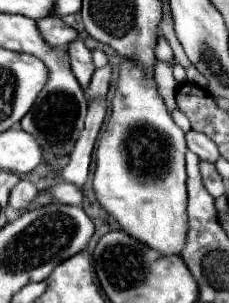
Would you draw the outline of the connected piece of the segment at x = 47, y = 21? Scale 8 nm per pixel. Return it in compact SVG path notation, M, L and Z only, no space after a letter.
M44 17L38 21L38 31L42 39L48 41L58 41L58 43L48 43L50 47L66 47L70 41L78 37L78 33L68 27L60 17Z

